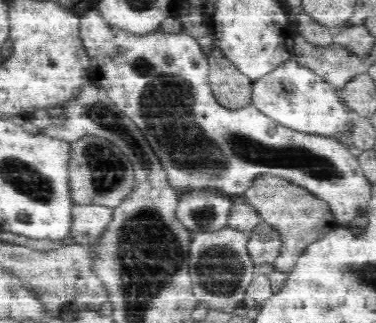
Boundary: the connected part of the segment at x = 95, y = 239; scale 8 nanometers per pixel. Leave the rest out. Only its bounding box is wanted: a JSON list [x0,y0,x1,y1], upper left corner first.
[72,204,114,247]

